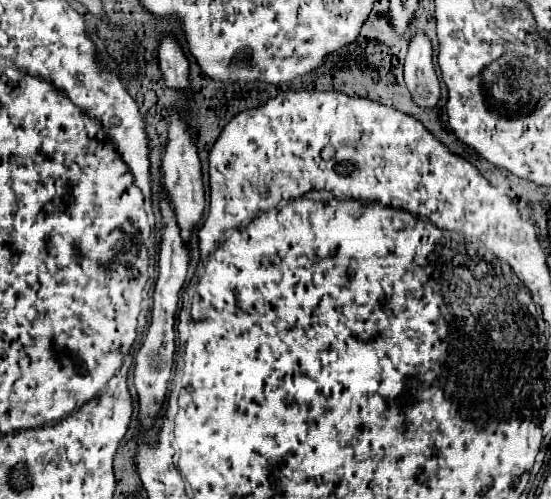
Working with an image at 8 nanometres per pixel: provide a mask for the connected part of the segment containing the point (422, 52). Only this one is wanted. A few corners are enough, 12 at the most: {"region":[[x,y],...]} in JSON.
{"region":[[414,31],[404,79],[420,107],[436,107],[440,85],[434,47],[424,31]]}

